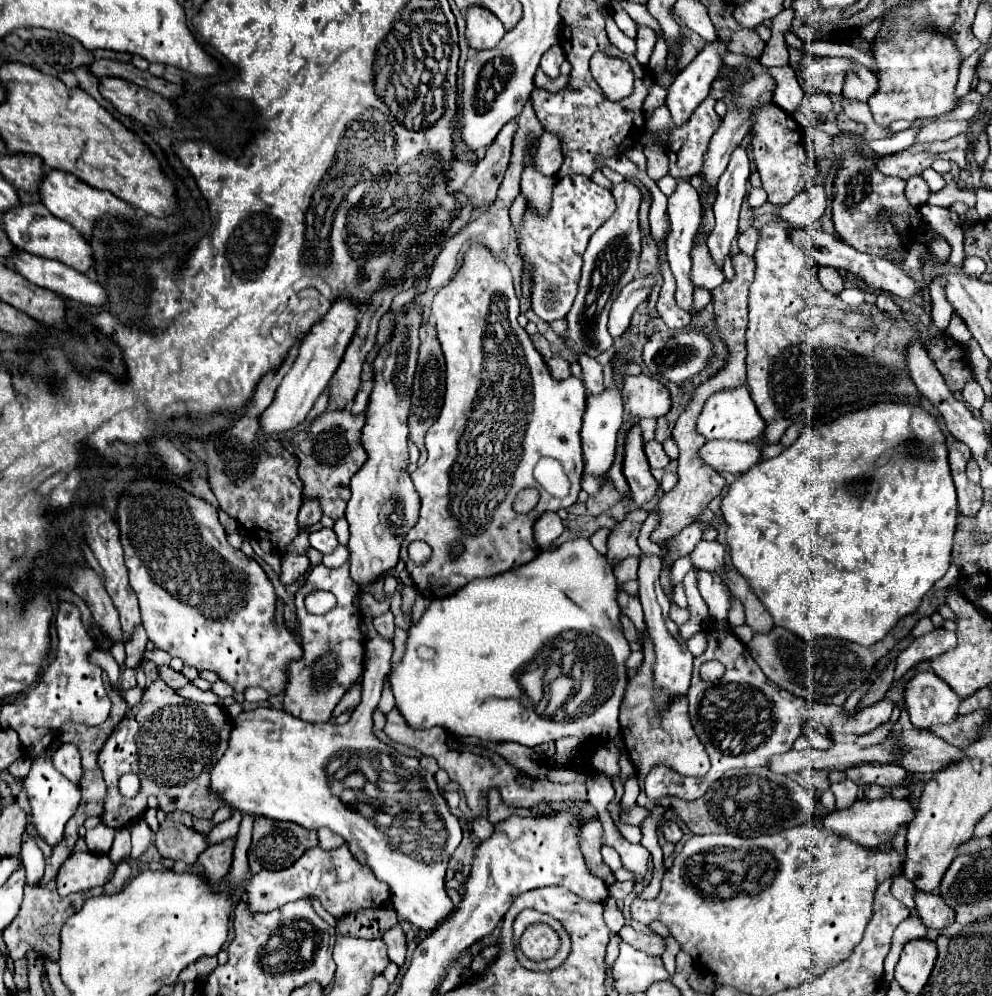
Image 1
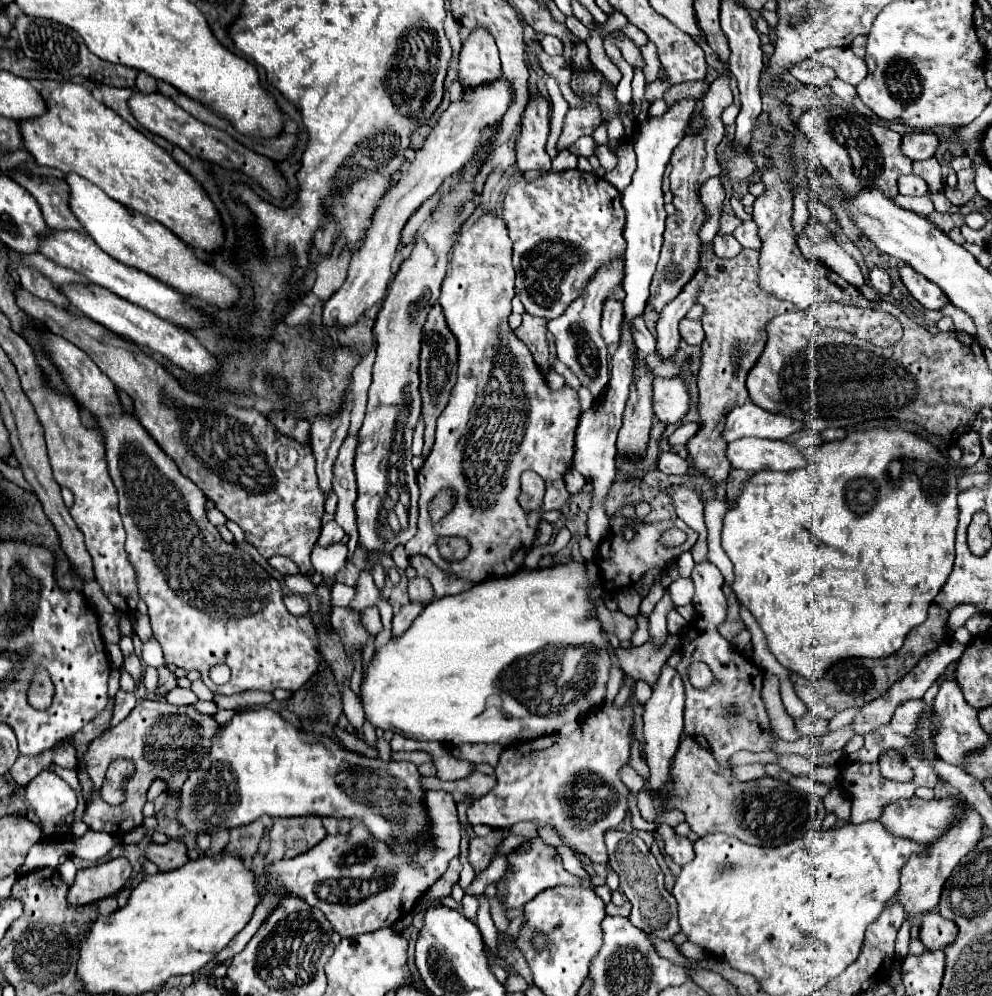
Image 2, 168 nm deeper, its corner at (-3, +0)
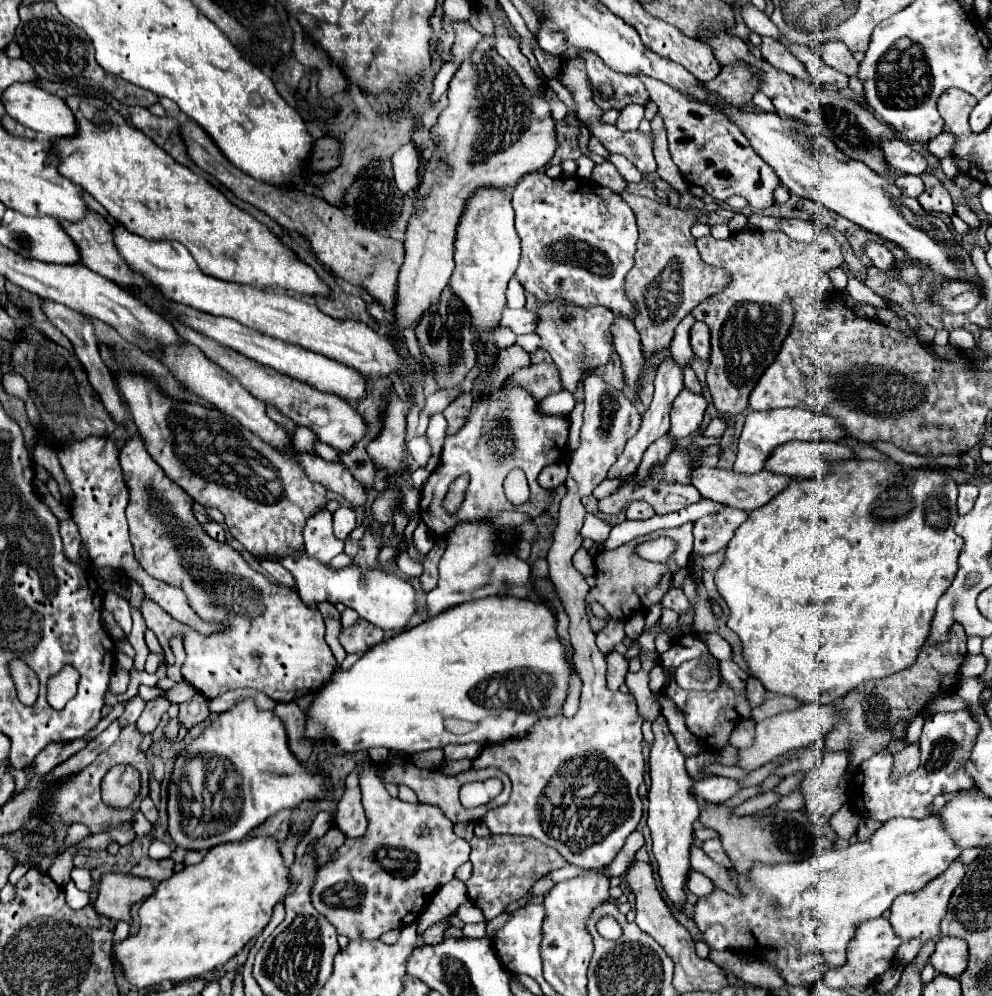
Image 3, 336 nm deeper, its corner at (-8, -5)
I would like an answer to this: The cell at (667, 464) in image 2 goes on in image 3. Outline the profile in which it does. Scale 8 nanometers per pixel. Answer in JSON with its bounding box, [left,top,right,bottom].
[692,467,792,513]

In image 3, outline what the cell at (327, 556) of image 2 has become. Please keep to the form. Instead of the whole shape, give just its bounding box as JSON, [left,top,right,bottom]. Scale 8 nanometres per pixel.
[304,509,344,565]

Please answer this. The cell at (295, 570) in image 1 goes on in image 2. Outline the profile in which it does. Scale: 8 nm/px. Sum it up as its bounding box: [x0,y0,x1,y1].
[269,556,299,576]

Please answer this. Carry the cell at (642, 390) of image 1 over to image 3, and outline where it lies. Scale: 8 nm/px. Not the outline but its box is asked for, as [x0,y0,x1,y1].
[670,387,706,439]

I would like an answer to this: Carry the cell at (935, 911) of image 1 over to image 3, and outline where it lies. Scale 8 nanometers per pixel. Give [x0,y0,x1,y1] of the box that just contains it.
[930,937,968,977]

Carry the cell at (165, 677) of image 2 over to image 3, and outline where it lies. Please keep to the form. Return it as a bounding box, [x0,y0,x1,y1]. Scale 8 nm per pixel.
[136,697,170,733]

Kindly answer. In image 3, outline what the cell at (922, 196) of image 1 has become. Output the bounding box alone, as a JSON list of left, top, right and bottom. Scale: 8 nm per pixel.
[896,175,924,197]

